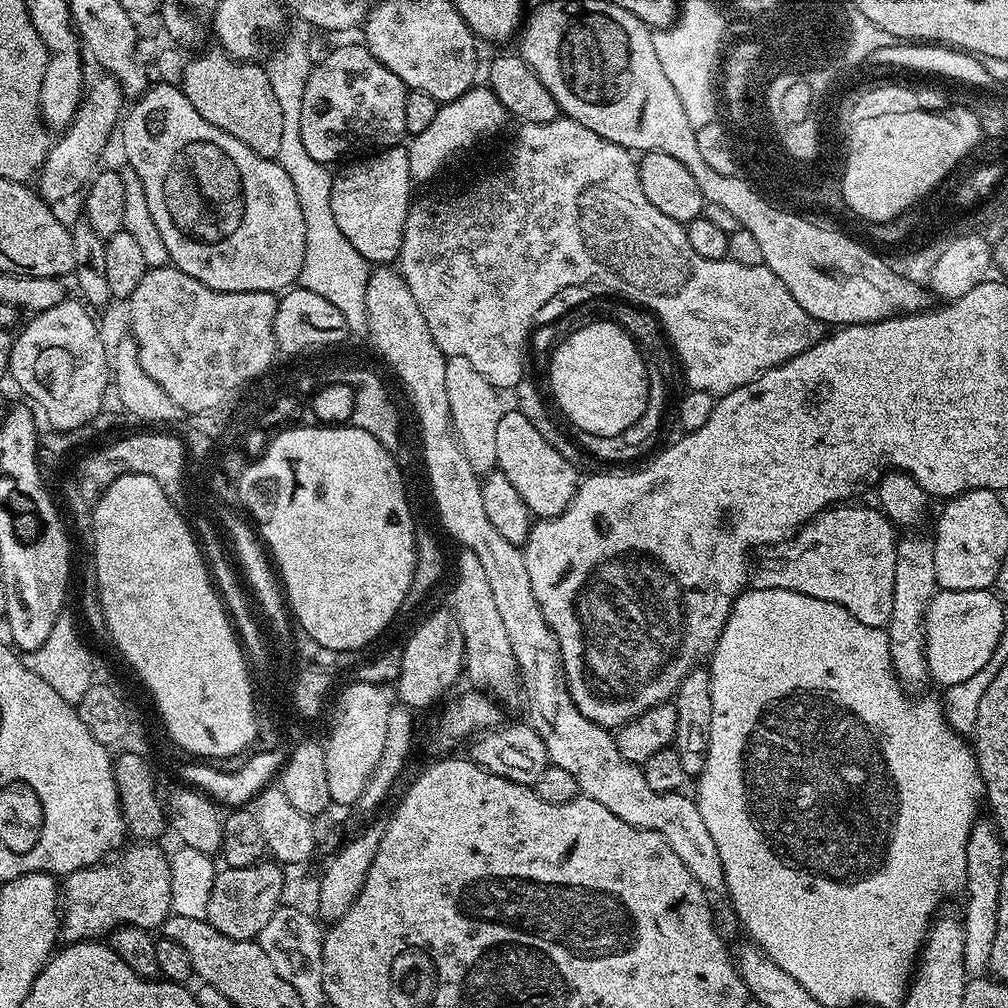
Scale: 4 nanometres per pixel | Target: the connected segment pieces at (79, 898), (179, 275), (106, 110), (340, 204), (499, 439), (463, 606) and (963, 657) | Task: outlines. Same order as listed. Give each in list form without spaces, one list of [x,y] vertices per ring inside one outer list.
[[[132,842],[132,845],[130,844],[119,854],[113,855],[91,868],[69,872],[67,876],[63,877],[62,936],[68,944],[107,937],[108,933],[113,932],[121,924],[156,930],[172,915],[169,853],[163,852],[159,848],[161,845],[156,842]]]
[[[165,266],[149,268],[148,273],[142,278],[142,282],[138,282],[138,290],[134,290],[134,294],[128,297],[128,301],[130,302],[128,326],[131,336],[135,338],[138,346],[138,358],[142,362],[142,370],[146,370],[146,374],[150,374],[150,378],[154,378],[154,382],[158,382],[158,386],[162,386],[162,390],[166,390],[166,394],[170,394],[170,398],[174,398],[174,402],[178,402],[178,406],[185,414],[207,412],[211,403],[215,404],[224,392],[235,387],[240,380],[267,373],[273,367],[271,366],[272,359],[278,356],[276,335],[274,334],[274,314],[278,310],[277,293],[219,292],[198,282],[198,278],[190,278],[190,274],[178,270],[175,266]]]
[[[107,74],[101,77],[101,80],[96,80],[93,84],[91,81],[87,85],[80,101],[80,108],[74,114],[70,126],[55,137],[54,143],[49,147],[48,156],[39,170],[38,191],[49,202],[68,200],[80,187],[81,191],[91,181],[98,168],[96,163],[99,162],[108,139],[111,136],[113,139],[121,123],[122,113],[126,108],[125,94],[115,77]]]
[[[404,146],[395,148],[385,148],[375,154],[368,154],[365,160],[360,160],[357,164],[348,164],[339,173],[333,175],[330,186],[330,207],[334,214],[335,225],[346,237],[346,242],[354,246],[369,265],[388,266],[400,259],[400,247],[402,246],[402,234],[404,233],[404,223],[408,217],[408,210],[412,207],[414,193],[414,181],[410,174],[410,158],[408,149]]]
[[[519,410],[505,411],[498,422],[494,446],[498,446],[498,471],[510,478],[510,486],[522,494],[522,502],[526,502],[533,517],[557,516],[566,510],[566,506],[570,506],[578,487],[577,465],[562,458],[562,454],[558,454],[558,450],[554,450],[554,446],[550,446],[550,442],[546,442],[546,438],[542,438],[534,426],[530,426],[526,414]]]
[[[464,550],[459,553],[461,556],[456,560],[456,581],[452,584],[452,604],[450,611],[458,618],[458,627],[462,630],[462,642],[464,643],[464,672],[466,680],[473,684],[472,688],[485,694],[496,697],[499,701],[505,702],[512,695],[518,692],[518,673],[516,670],[516,659],[514,650],[510,650],[510,637],[502,623],[502,618],[494,603],[494,594],[490,590],[490,581],[486,579],[486,573],[482,562],[473,552]]]
[[[986,588],[937,591],[924,615],[924,653],[929,677],[933,681],[937,680],[940,686],[948,688],[982,670],[990,654],[993,654],[994,646],[998,646],[998,638],[1002,638],[1002,630],[1006,627],[1004,608],[1005,605],[995,591]]]

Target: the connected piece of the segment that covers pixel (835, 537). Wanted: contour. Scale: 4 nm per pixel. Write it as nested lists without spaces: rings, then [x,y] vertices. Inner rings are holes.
[[[833,506],[813,516],[779,549],[777,556],[755,565],[752,588],[794,590],[810,598],[834,602],[858,622],[884,628],[894,610],[894,562],[897,529],[879,507]]]

